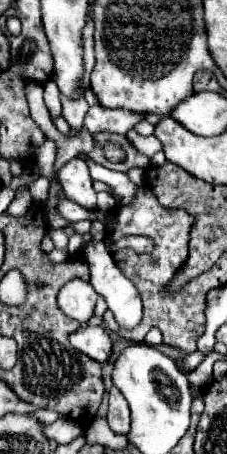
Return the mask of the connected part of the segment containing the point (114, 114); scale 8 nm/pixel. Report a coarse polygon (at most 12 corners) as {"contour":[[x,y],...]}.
{"contour":[[88,109],[84,127],[96,133],[124,135],[142,115]]}

